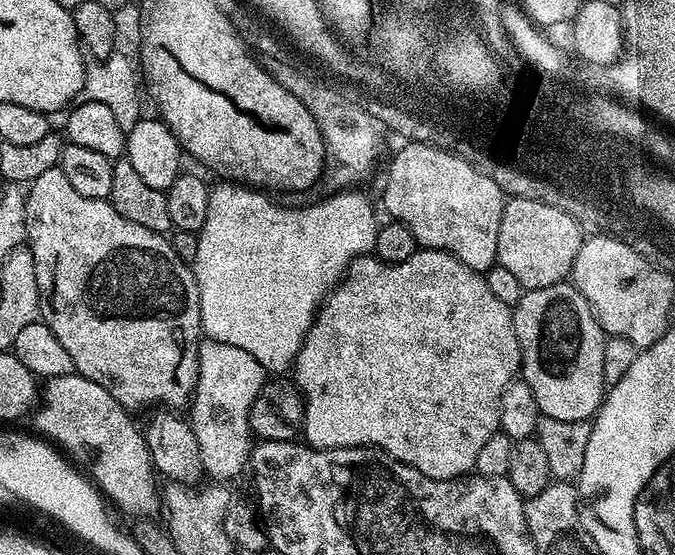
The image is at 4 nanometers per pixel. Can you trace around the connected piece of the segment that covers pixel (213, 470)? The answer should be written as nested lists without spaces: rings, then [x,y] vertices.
[[[201,339],[196,391],[193,392],[190,401],[190,409],[192,408],[190,423],[194,430],[194,438],[198,438],[198,454],[202,454],[205,473],[216,482],[229,482],[228,480],[234,479],[243,468],[245,471],[249,467],[253,441],[250,439],[248,414],[250,406],[254,404],[254,398],[258,398],[266,383],[264,367],[252,357],[252,354],[239,343],[228,343],[224,340]]]

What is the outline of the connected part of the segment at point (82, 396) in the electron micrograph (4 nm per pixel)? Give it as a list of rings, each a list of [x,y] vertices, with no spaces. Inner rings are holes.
[[[73,374],[59,376],[43,385],[31,420],[37,428],[35,431],[45,441],[63,450],[77,465],[85,464],[88,467],[87,475],[111,503],[113,500],[132,518],[152,518],[162,508],[162,492],[158,484],[156,488],[158,473],[152,467],[143,431],[138,424],[136,428],[135,422],[128,416],[131,416],[129,409],[123,408],[113,396],[106,394],[98,382],[90,382],[90,378]]]

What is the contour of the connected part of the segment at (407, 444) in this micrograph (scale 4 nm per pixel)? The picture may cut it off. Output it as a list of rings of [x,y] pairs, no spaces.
[[[420,248],[410,258],[406,258],[406,262],[398,262],[397,264],[382,262],[375,254],[358,256],[349,262],[348,271],[344,273],[340,283],[331,291],[330,300],[333,300],[348,315],[348,344],[315,344],[315,339],[309,338],[304,341],[302,347],[296,349],[296,362],[294,365],[296,377],[294,377],[294,383],[300,389],[304,398],[302,436],[304,432],[305,437],[303,436],[303,439],[313,448],[362,448],[365,446],[378,448],[381,452],[387,452],[389,456],[393,456],[396,460],[401,460],[406,466],[414,466],[414,470],[426,474],[426,478],[434,478],[435,480],[459,480],[460,477],[469,475],[476,467],[478,454],[481,452],[482,446],[492,435],[500,431],[500,399],[502,398],[502,390],[506,390],[508,383],[517,379],[520,372],[520,343],[518,342],[518,334],[514,330],[514,322],[512,321],[513,309],[506,302],[500,301],[490,291],[488,281],[481,273],[475,272],[470,266],[466,266],[458,257],[437,248]]]

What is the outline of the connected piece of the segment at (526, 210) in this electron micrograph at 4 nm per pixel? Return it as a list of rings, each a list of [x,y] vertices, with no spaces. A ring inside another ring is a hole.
[[[514,196],[504,201],[502,226],[498,226],[496,258],[499,264],[506,266],[506,270],[510,270],[510,274],[514,274],[514,278],[518,278],[518,282],[522,282],[524,289],[545,288],[565,283],[571,277],[574,258],[578,258],[578,250],[584,245],[585,239],[578,222],[564,210],[545,202],[535,203],[534,198]]]

